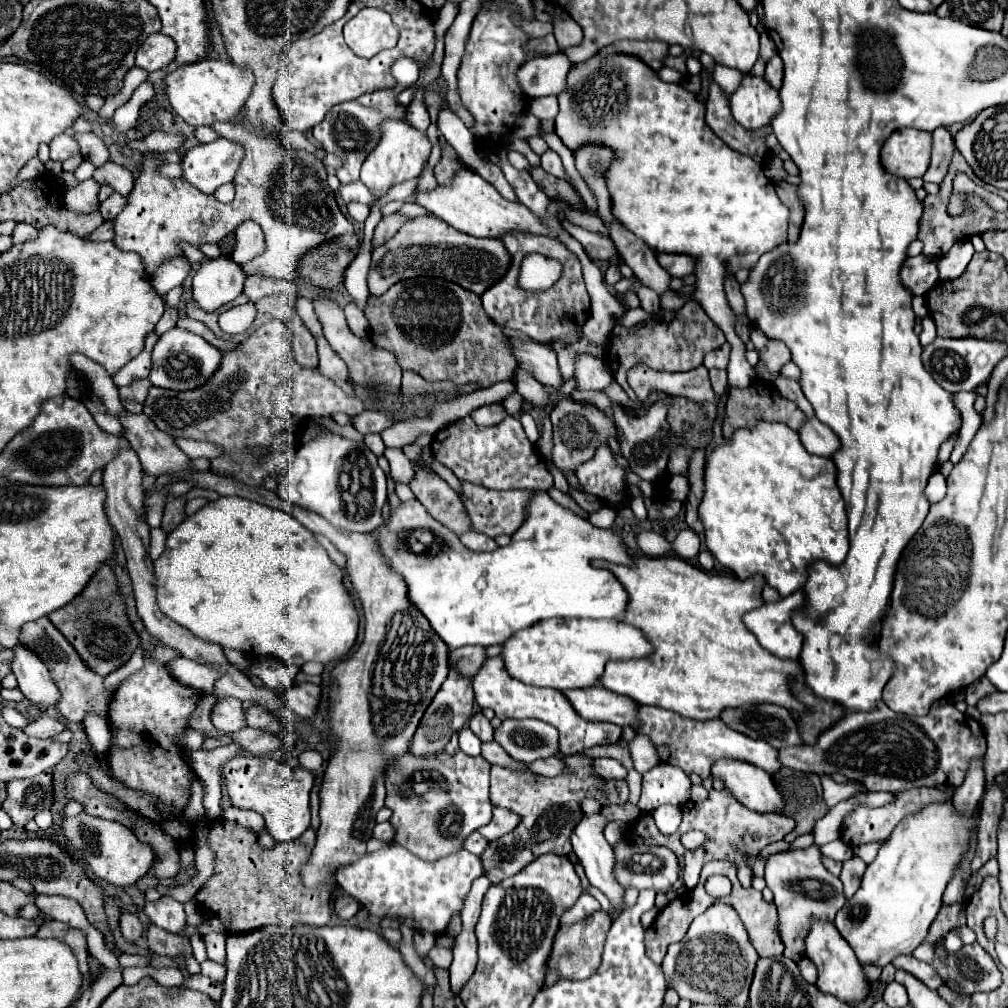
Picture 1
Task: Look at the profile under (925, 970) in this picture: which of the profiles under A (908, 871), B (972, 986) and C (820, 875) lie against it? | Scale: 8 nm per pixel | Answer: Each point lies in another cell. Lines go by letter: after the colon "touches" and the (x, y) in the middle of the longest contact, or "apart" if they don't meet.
A: touches (900, 955)
B: touches (937, 973)
C: apart

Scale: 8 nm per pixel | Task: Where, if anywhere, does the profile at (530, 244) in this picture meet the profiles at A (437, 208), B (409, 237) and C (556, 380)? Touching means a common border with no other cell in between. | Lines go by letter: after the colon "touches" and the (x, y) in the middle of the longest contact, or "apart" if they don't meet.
A: touches (526, 231)
B: touches (508, 266)
C: touches (538, 341)

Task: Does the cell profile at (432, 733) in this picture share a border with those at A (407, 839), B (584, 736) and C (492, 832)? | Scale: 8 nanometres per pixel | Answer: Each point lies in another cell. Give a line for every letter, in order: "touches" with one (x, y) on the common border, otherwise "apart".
A: touches (426, 756)
B: touches (472, 689)
C: apart

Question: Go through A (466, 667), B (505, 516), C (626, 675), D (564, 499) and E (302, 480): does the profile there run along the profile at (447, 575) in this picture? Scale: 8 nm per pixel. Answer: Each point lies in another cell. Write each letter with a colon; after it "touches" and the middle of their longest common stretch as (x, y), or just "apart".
A: touches (467, 645)
B: touches (524, 514)
C: touches (615, 576)
D: touches (564, 506)
E: touches (375, 527)

